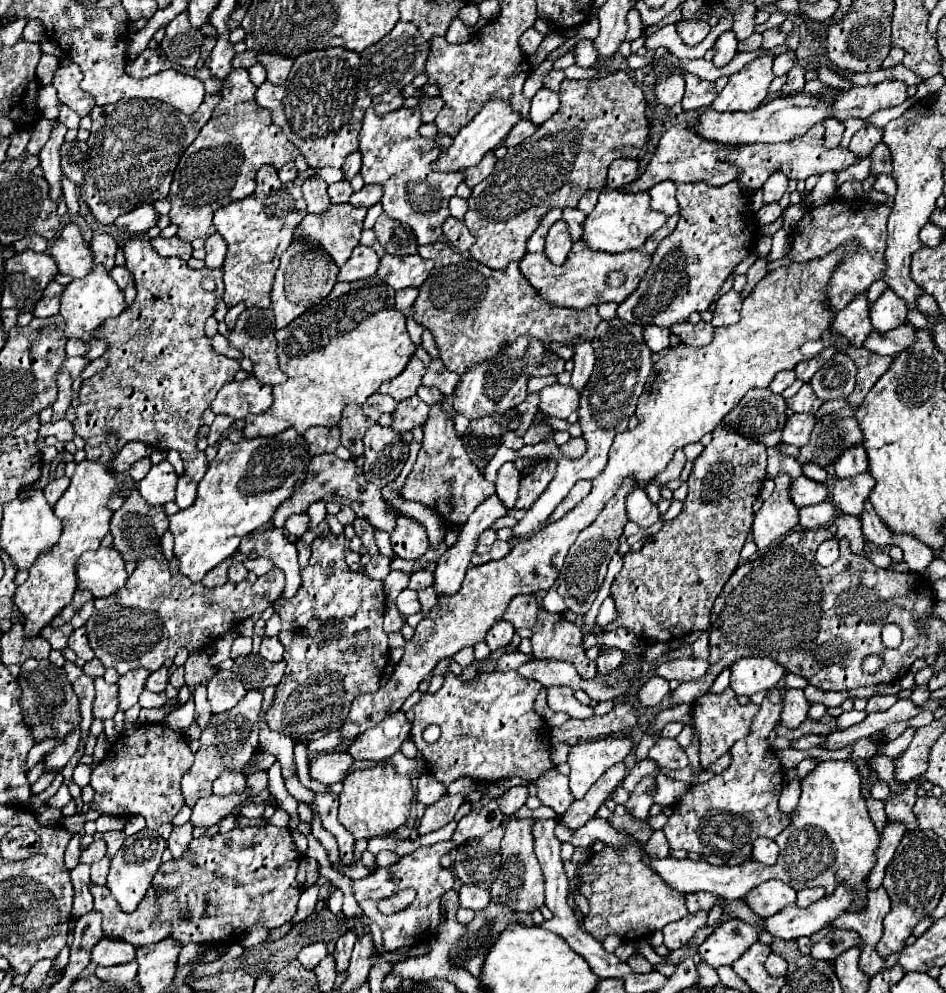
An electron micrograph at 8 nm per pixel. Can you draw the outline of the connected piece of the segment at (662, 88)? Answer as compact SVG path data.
M682 73L664 77L656 85L656 99L664 107L672 107L674 103L682 101L682 97L684 97L684 75Z

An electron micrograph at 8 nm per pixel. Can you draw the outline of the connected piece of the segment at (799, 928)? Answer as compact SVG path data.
M838 885L838 889L830 897L824 897L822 901L816 901L806 909L798 905L788 905L774 917L766 917L762 925L768 933L780 939L798 939L802 935L810 937L816 931L824 929L826 923L830 923L832 919L846 913L852 901L854 893L844 885Z

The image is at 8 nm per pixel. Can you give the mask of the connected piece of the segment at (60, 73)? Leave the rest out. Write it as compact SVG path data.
M70 63L66 67L60 67L56 73L54 73L54 81L52 85L58 89L58 97L60 101L74 109L80 117L88 115L94 107L94 99L80 89L80 81L82 81L82 71L78 65Z

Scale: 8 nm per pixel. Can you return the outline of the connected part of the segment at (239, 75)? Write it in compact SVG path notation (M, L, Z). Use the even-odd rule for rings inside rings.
M232 69L224 81L222 99L212 113L212 119L202 127L196 141L184 151L178 169L174 171L174 181L170 189L172 211L170 219L180 227L178 237L192 243L194 239L206 239L216 229L212 225L212 215L218 207L228 205L236 199L244 199L254 193L256 171L264 164L280 169L288 161L294 161L300 155L300 149L292 145L282 129L274 123L270 113L262 109L256 99L256 85L250 81L246 69ZM212 149L212 151L208 151ZM230 149L232 157L222 155L222 161L216 161L214 153ZM190 171L190 173L188 173ZM176 203L176 205L174 205Z

